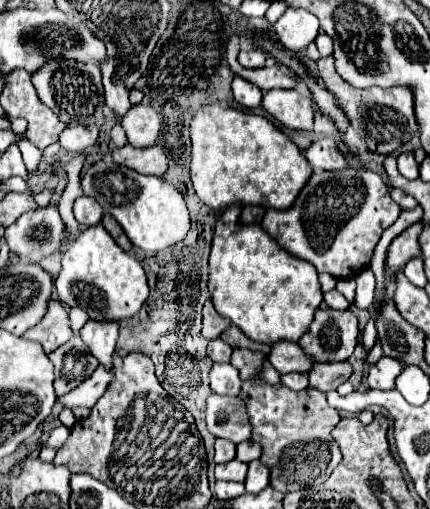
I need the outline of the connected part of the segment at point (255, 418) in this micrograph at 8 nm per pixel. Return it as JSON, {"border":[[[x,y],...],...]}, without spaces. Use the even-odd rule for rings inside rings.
{"border":[[[245,381],[239,393],[249,409],[253,425],[253,441],[261,443],[261,461],[271,469],[271,487],[281,493],[303,491],[321,485],[329,479],[341,461],[337,443],[331,439],[331,429],[339,423],[339,413],[329,407],[325,395],[317,389],[291,391],[285,385],[265,385],[261,381]]]}

